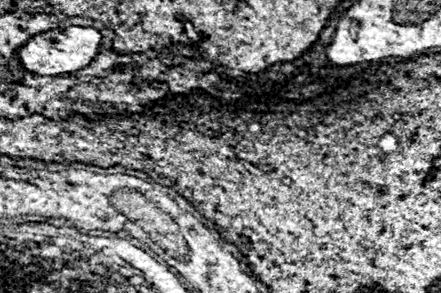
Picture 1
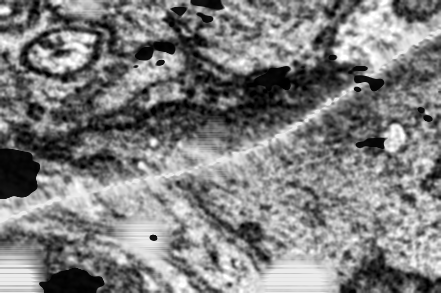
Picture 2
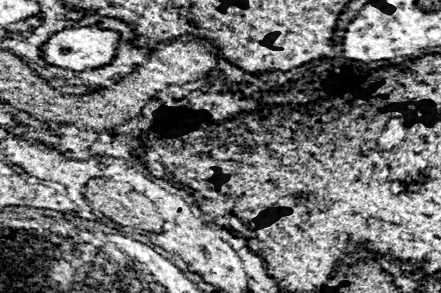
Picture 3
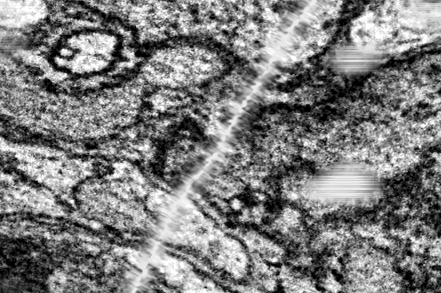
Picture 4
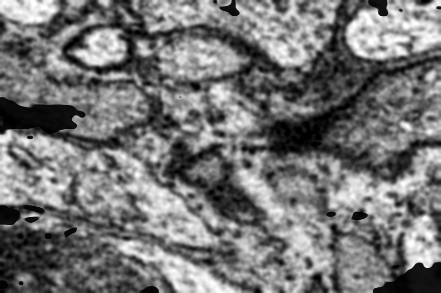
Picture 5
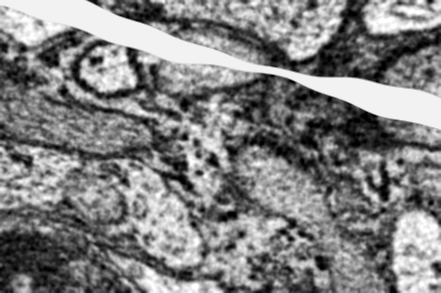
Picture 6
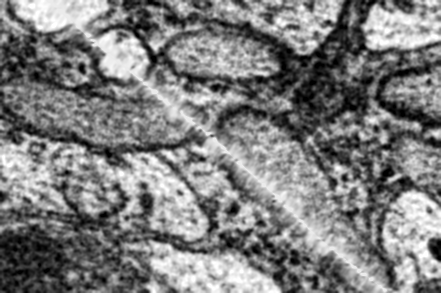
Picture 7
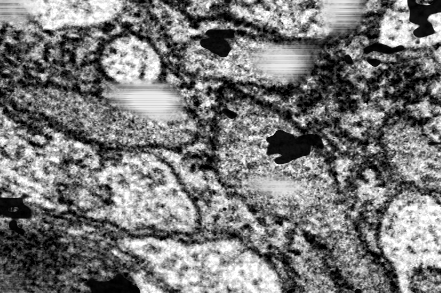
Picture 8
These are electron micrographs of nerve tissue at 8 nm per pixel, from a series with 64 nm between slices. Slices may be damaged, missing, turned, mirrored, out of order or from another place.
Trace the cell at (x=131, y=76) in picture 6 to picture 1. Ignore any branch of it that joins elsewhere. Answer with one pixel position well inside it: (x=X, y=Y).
(x=66, y=50)

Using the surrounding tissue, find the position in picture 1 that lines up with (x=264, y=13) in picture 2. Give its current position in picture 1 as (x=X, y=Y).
(x=271, y=8)

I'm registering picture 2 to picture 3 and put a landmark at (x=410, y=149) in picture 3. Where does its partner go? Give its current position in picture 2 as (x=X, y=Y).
(x=413, y=149)

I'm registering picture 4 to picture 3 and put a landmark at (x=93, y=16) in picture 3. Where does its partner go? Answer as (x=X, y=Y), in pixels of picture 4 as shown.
(x=89, y=19)

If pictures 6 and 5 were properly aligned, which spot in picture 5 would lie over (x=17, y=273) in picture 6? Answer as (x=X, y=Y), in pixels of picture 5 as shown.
(x=18, y=268)

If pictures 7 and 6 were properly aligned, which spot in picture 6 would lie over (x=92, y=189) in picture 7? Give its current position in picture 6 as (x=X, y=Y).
(x=87, y=190)

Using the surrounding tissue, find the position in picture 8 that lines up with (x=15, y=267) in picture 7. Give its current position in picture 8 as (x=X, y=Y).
(x=11, y=264)

